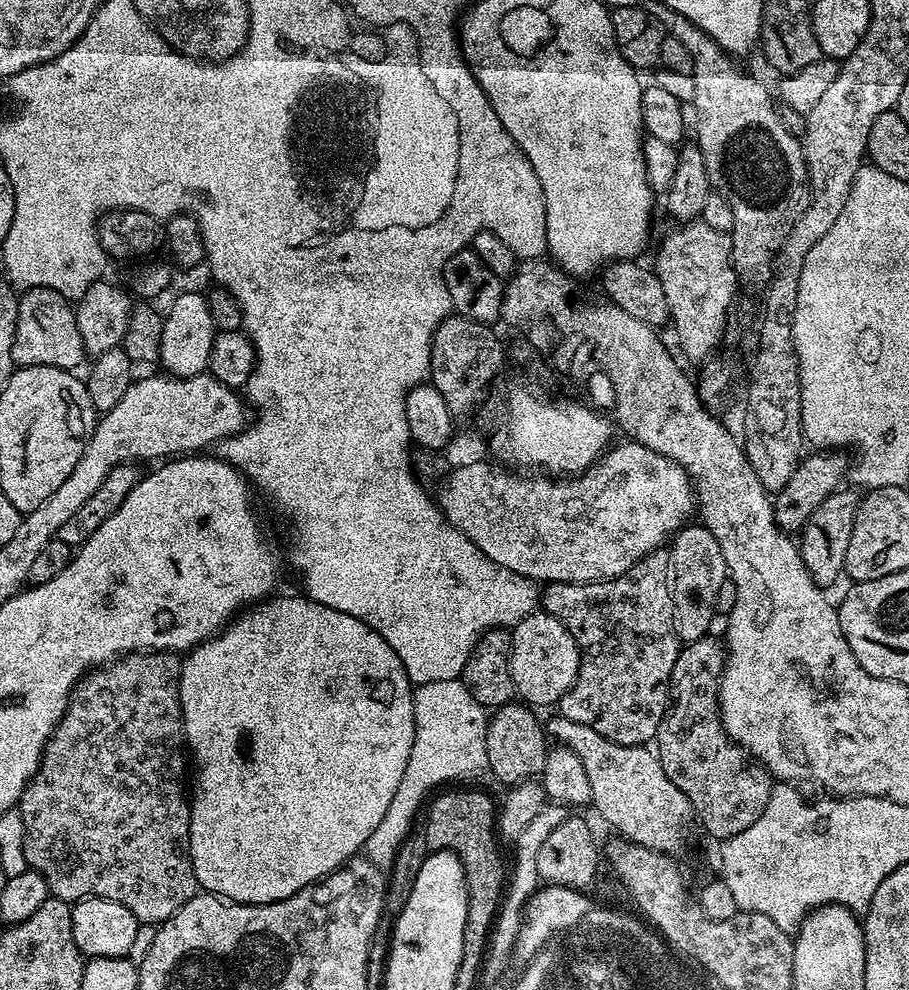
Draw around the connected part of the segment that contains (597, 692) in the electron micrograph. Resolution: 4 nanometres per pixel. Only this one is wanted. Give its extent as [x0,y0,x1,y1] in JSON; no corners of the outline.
[542,552,682,746]

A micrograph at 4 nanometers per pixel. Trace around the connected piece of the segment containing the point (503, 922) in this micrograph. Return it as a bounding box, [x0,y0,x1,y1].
[486,803,566,974]

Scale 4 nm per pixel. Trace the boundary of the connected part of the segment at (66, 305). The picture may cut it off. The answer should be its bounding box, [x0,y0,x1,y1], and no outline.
[12,288,86,369]

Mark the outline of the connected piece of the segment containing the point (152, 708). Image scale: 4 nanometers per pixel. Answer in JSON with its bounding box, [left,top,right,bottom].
[18,652,198,926]

